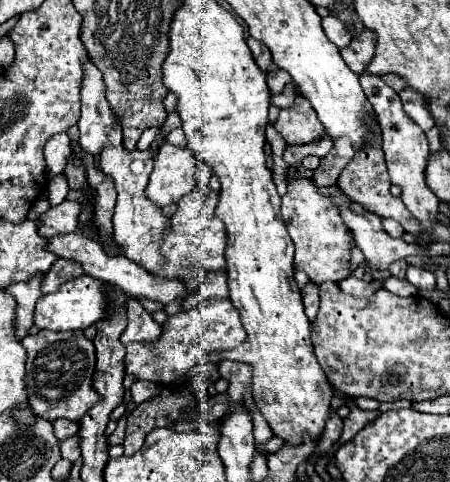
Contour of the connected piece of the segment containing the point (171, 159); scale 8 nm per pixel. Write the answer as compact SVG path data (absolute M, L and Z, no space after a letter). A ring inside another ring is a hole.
M163 143L147 185L147 197L159 207L177 203L183 195L195 189L199 157L189 147Z

